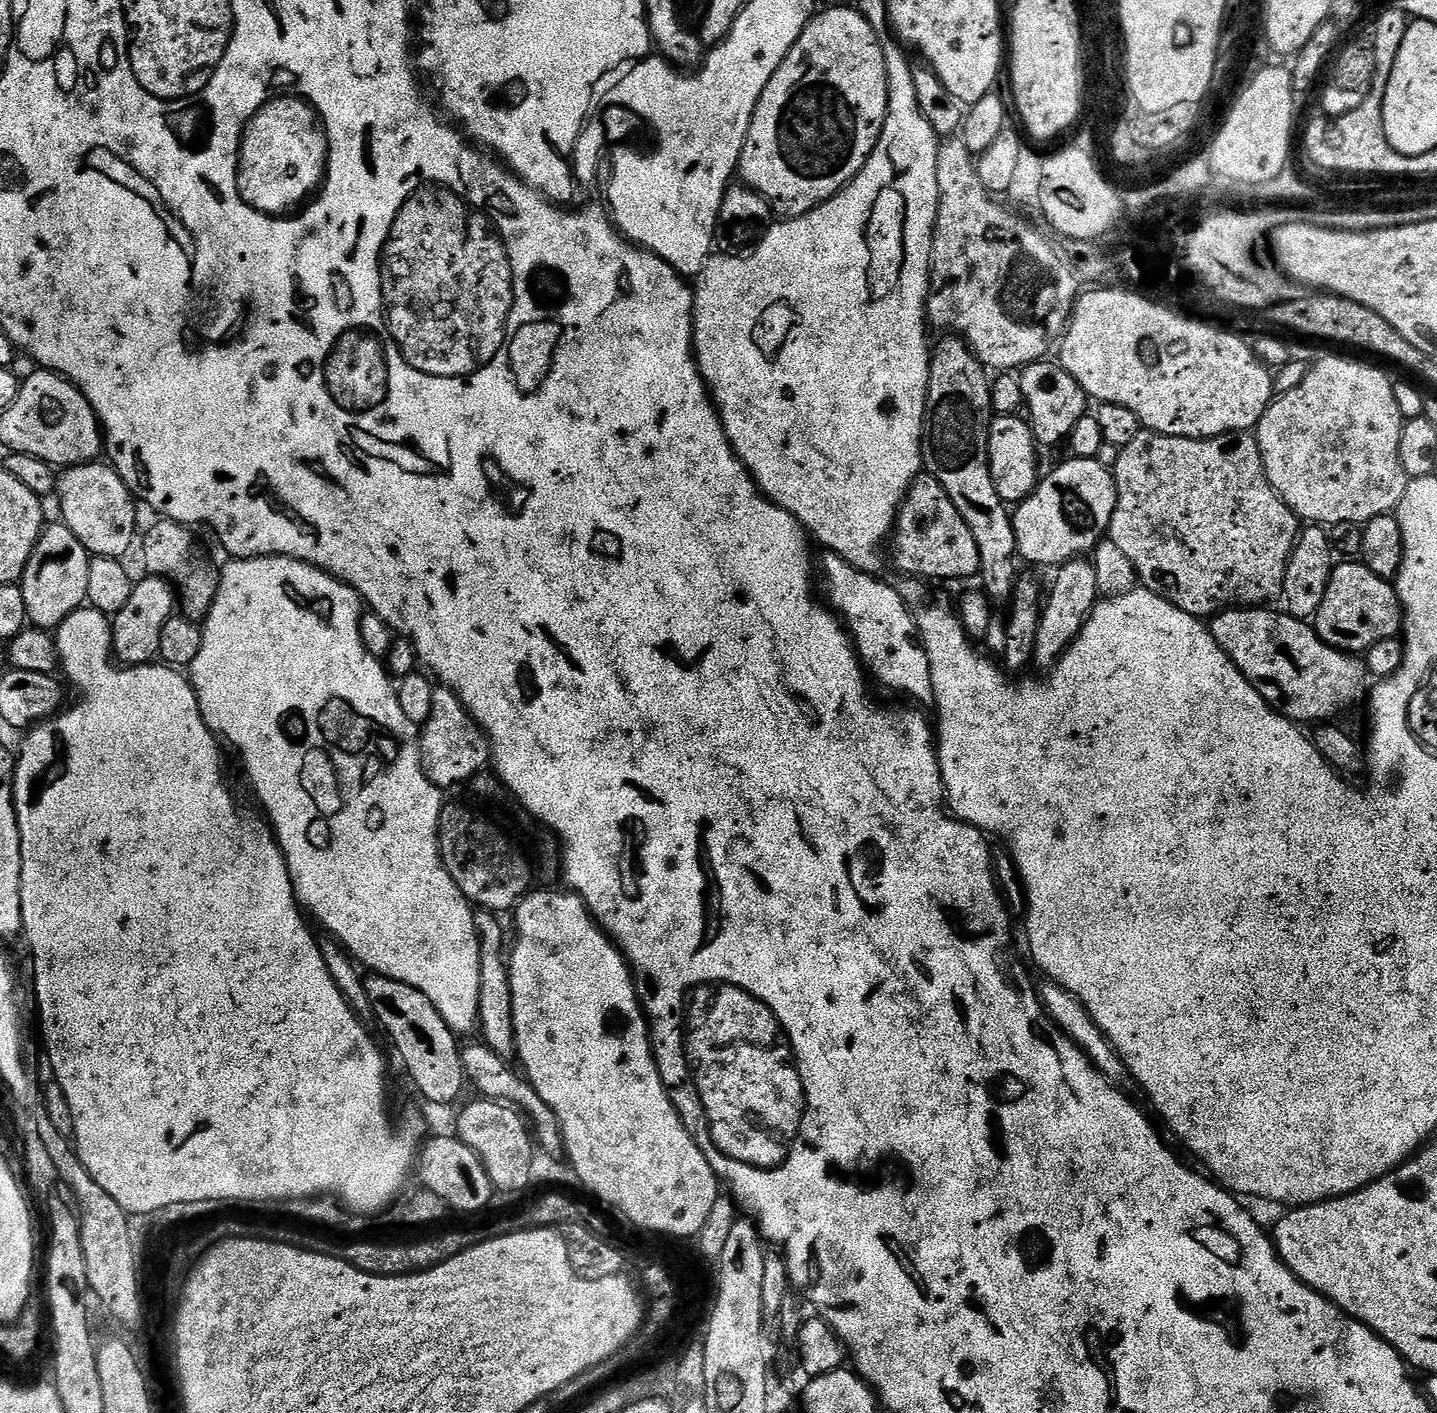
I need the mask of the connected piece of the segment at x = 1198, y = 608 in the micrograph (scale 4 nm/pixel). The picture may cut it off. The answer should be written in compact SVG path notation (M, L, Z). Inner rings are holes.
M1142 430L1134 442L1120 449L1120 457L1114 469L1117 490L1117 504L1113 518L1109 523L1107 535L1130 558L1139 583L1148 591L1158 594L1174 606L1178 606L1186 614L1197 618L1211 618L1217 612L1229 608L1255 608L1268 606L1272 599L1279 597L1284 590L1284 575L1288 560L1292 556L1292 548L1302 531L1302 524L1282 502L1282 498L1270 486L1266 478L1266 470L1262 466L1262 454L1251 431L1234 432L1226 436L1215 436L1213 440L1191 440L1177 436L1163 436L1157 432Z

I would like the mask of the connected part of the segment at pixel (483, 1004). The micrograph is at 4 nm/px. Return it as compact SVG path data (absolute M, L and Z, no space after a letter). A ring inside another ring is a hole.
M487 910L476 912L476 929L480 936L480 957L482 958L482 986L479 990L479 1031L483 1034L483 1043L489 1046L496 1055L506 1063L513 1063L516 1055L516 1035L513 1030L513 992L510 990L509 972L506 959L506 944L504 948L504 930L495 913Z

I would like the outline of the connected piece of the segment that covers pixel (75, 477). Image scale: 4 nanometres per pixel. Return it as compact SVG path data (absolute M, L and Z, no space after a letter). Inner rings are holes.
M108 462L76 464L65 468L58 476L58 497L63 523L84 543L93 557L120 558L132 544L137 543L137 497L128 489L128 483ZM105 463L105 464L104 464Z

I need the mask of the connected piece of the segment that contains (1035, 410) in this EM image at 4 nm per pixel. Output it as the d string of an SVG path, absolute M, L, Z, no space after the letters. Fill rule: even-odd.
M1037 362L1027 365L1019 373L1024 395L1024 408L1027 419L1030 421L1032 433L1037 445L1061 444L1067 441L1068 436L1078 422L1089 411L1090 397L1084 387L1071 374L1060 367L1059 363Z

